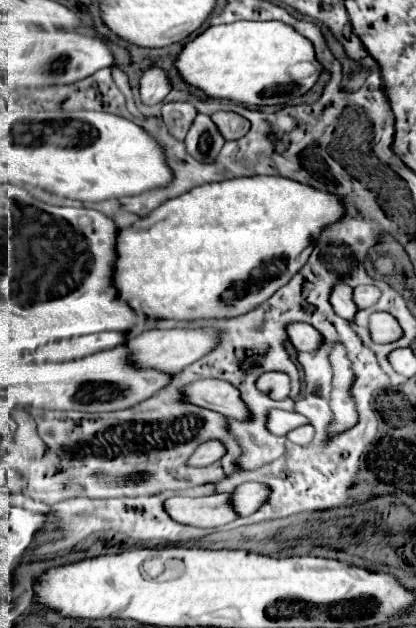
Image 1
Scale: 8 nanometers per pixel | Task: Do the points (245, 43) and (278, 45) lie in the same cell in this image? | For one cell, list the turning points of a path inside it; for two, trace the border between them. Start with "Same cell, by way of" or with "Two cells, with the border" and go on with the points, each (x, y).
Same cell, by way of (264, 39)

